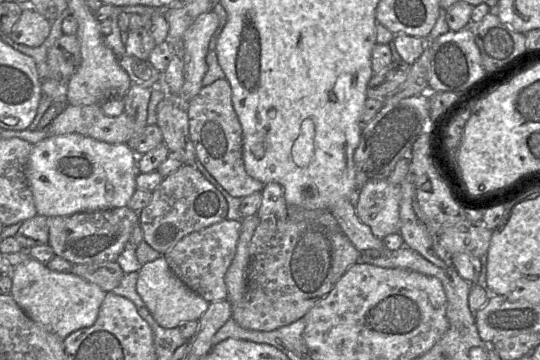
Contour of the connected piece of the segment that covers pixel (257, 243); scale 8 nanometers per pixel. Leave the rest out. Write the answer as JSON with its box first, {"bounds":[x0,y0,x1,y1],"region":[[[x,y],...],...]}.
{"bounds":[231,207,359,331],"region":[[[288,207],[285,220],[270,218],[260,221],[249,244],[246,290],[242,300],[232,305],[231,317],[242,328],[273,331],[303,318],[335,286],[356,262],[359,252],[340,229],[328,210],[307,210]]]}

